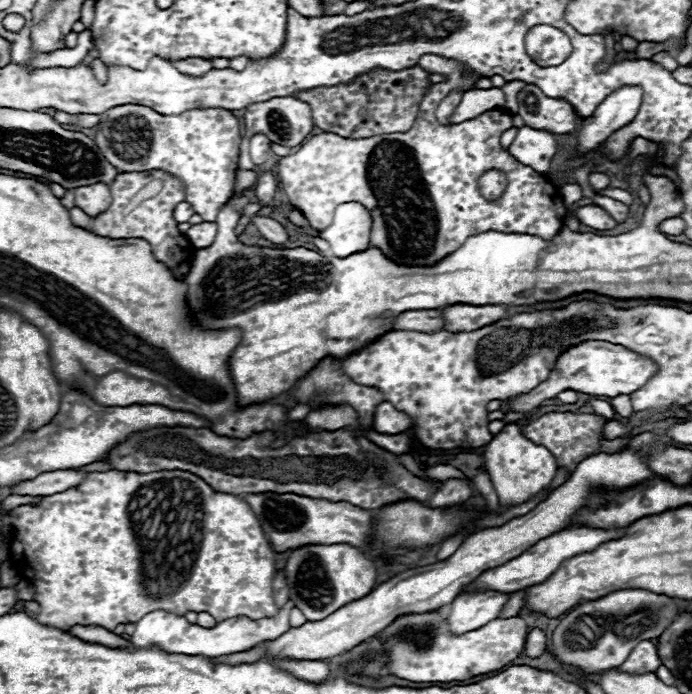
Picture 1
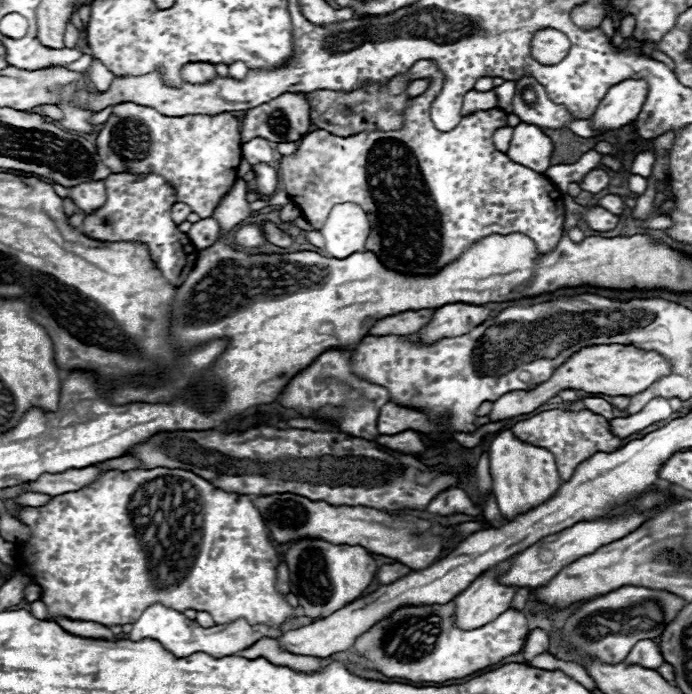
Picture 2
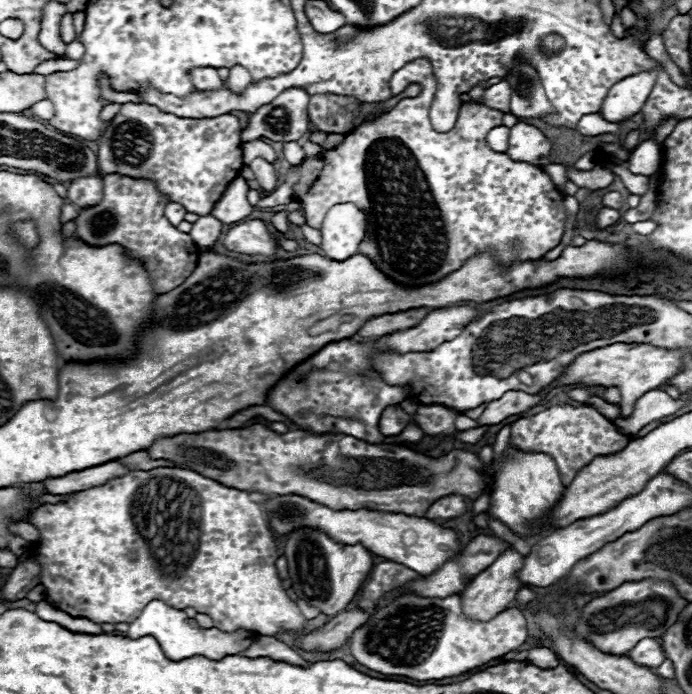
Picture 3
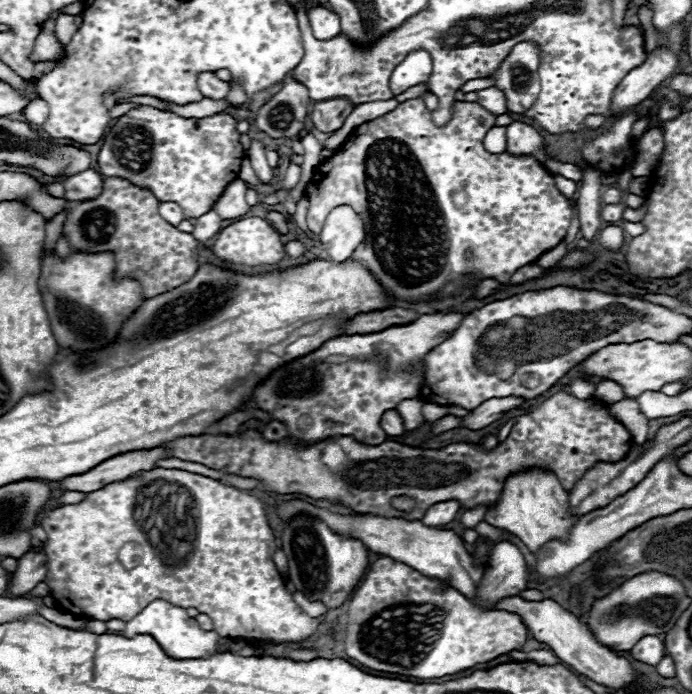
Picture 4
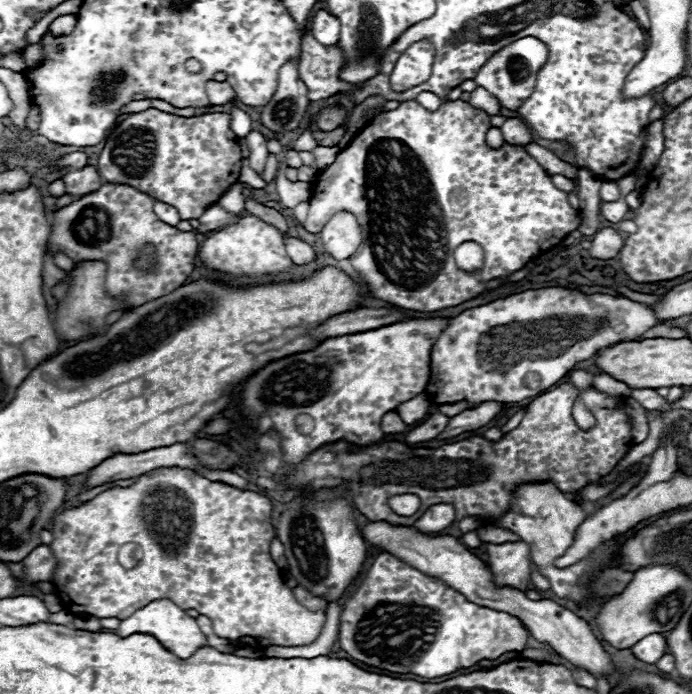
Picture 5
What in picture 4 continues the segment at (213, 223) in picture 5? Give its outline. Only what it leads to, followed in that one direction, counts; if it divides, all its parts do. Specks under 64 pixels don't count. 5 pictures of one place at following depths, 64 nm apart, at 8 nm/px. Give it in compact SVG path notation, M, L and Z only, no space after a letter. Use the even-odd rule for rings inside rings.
M210 210L208 214L202 214L194 226L194 232L192 236L198 240L198 242L206 242L210 240L212 236L216 236L224 226L224 220L216 214L216 210Z

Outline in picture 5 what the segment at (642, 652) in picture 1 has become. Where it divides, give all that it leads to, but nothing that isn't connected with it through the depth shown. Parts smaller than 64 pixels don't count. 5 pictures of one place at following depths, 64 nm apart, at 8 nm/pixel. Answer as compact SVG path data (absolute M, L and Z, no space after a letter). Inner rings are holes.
M648 634L632 646L632 652L638 660L646 664L656 664L664 656L664 652L668 652L666 638L662 634Z

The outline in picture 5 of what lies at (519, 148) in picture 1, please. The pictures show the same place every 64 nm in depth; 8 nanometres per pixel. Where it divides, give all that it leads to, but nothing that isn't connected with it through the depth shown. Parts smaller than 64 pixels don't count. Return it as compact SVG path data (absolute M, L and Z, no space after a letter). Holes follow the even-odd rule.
M506 118L506 122L500 126L500 130L508 144L526 146L532 142L532 132L520 118Z

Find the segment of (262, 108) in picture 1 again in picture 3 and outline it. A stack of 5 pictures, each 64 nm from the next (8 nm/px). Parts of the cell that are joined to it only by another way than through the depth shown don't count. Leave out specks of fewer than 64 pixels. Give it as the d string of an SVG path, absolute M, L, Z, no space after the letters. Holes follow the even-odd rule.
M288 88L282 94L278 94L270 104L264 104L258 108L252 116L248 126L242 130L242 142L256 140L260 136L266 136L274 142L298 142L308 132L308 92L300 88Z

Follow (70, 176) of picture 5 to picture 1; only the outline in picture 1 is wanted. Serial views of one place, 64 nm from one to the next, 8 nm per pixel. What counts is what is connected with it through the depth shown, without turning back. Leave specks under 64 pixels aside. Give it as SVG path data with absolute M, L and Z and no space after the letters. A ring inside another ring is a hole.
M96 182L90 186L74 188L74 200L76 200L76 206L82 208L88 216L96 216L110 206L112 196L104 182Z

